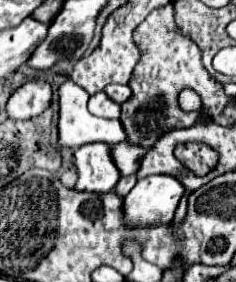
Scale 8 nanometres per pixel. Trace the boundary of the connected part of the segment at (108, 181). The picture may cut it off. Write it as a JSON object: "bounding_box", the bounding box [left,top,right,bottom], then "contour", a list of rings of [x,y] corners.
{"bounding_box":[74,142,120,192],"contour":[[[94,142],[84,144],[74,152],[74,164],[78,170],[78,182],[76,190],[86,192],[110,192],[120,180],[120,170],[116,168],[110,144]]]}

